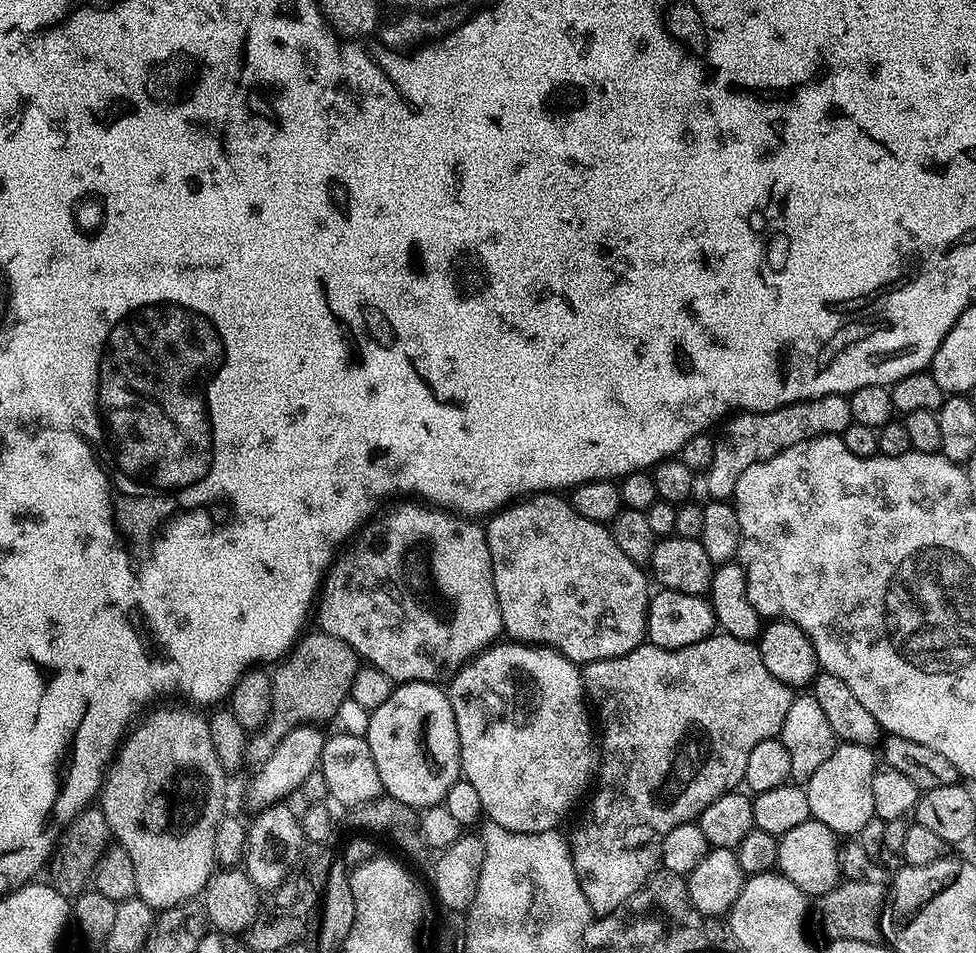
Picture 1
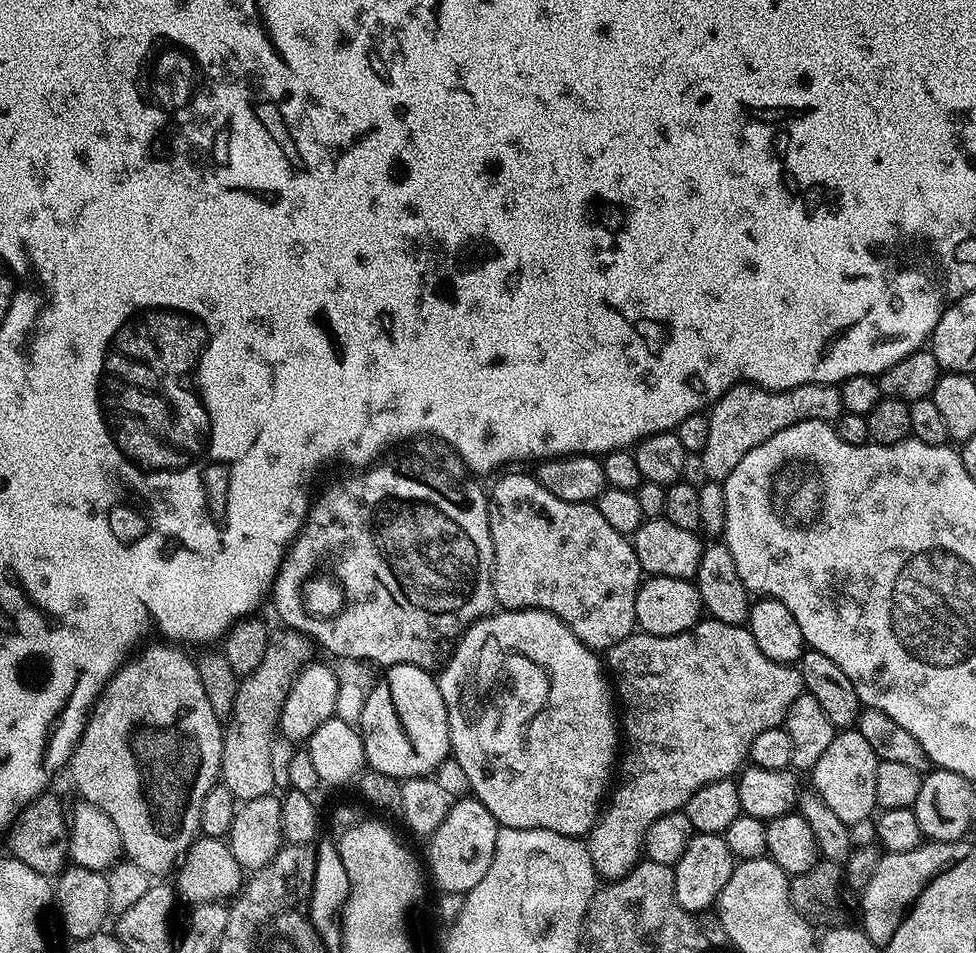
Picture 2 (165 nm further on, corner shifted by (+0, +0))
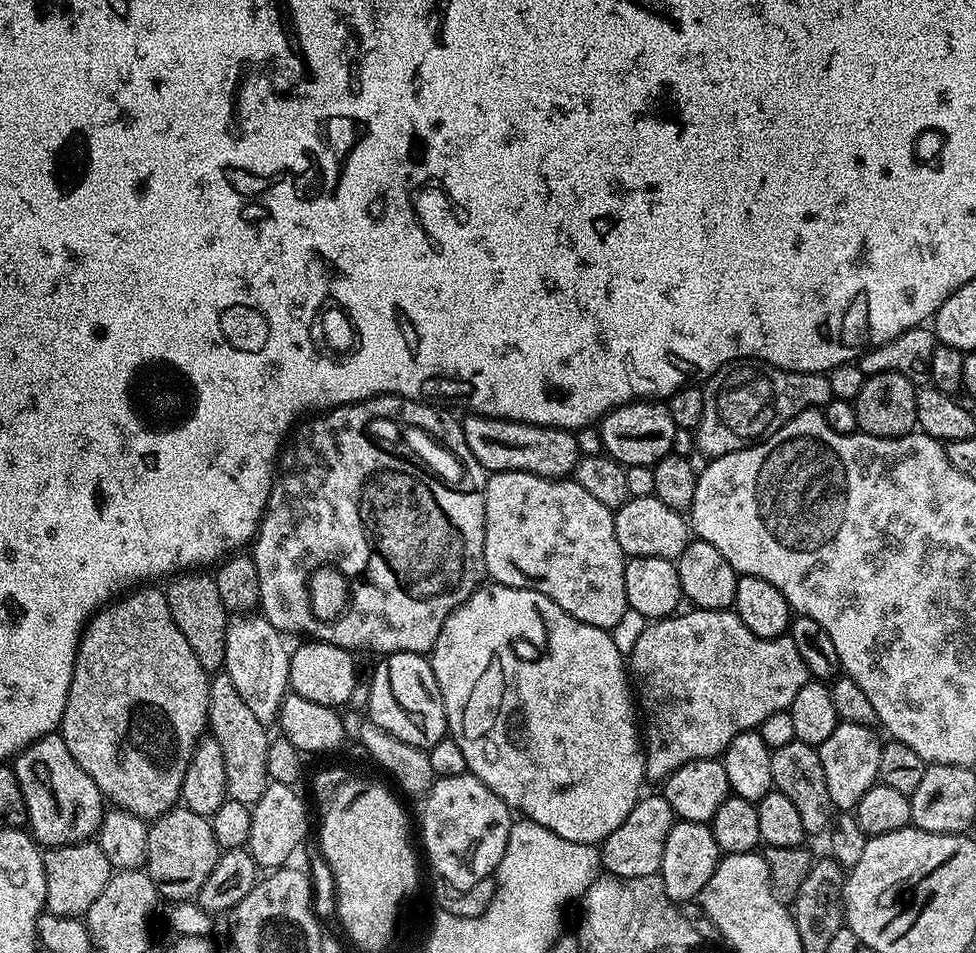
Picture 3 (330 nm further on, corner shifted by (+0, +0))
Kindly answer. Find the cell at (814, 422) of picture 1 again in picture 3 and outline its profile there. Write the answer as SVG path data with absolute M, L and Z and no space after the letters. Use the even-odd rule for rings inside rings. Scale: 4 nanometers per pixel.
M737 360L725 364L703 385L704 409L702 422L694 429L695 447L705 456L711 458L722 454L734 454L734 450L742 450L751 444L759 444L767 436L772 436L786 422L790 422L807 408L823 409L825 404L833 400L830 382L827 375L818 372L787 372L772 364L754 360Z

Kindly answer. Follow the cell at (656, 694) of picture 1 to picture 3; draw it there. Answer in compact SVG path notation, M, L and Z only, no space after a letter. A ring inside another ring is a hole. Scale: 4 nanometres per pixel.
M693 607L688 611L692 612L681 611L679 614L666 616L662 620L645 623L642 634L638 634L638 642L634 642L634 650L630 654L630 680L634 685L639 707L642 709L643 719L644 716L648 719L644 774L649 781L663 782L667 780L671 772L678 770L678 766L691 760L710 760L719 757L726 750L726 746L730 746L730 742L739 732L751 732L759 729L760 724L766 722L766 718L770 718L770 714L789 711L795 696L798 695L798 690L802 690L802 686L810 683L806 662L802 662L802 654L798 654L798 646L794 646L791 635L758 638L758 634L750 631L742 622L742 618L732 610L706 610L705 608Z

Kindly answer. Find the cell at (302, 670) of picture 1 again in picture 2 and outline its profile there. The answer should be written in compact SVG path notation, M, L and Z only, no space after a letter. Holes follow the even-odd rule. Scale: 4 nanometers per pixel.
M280 626L277 629L277 632L275 629L269 635L262 662L258 662L256 669L239 681L233 708L223 725L224 745L220 775L230 794L234 794L240 802L273 795L276 784L271 774L270 750L274 739L274 725L294 678L313 659L313 641L293 628Z

